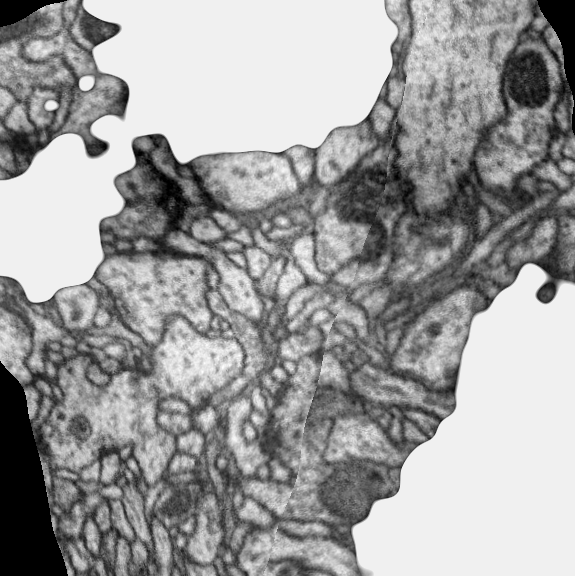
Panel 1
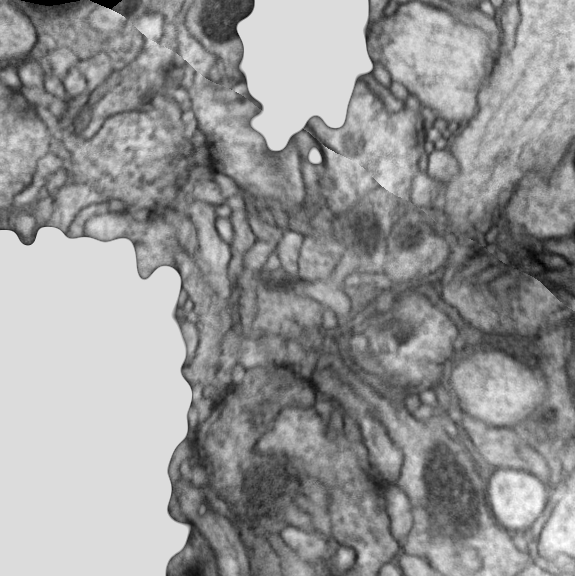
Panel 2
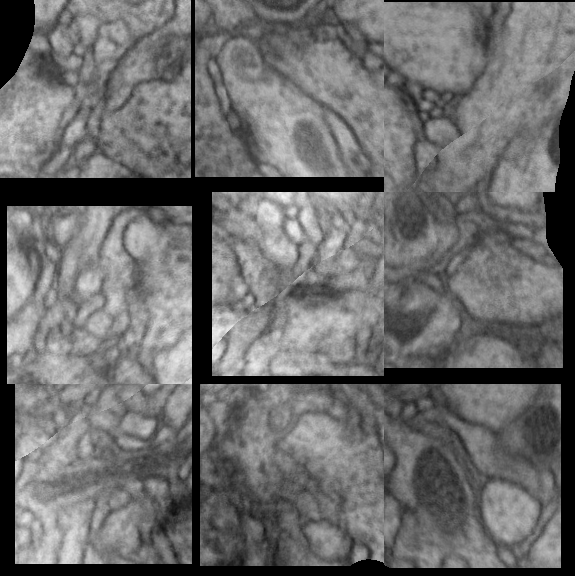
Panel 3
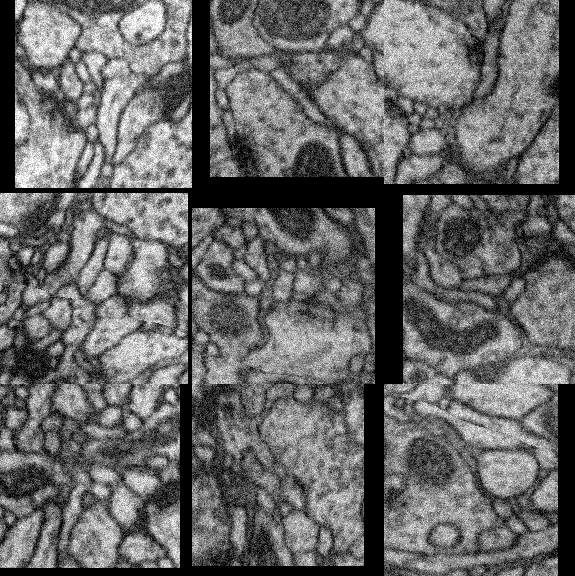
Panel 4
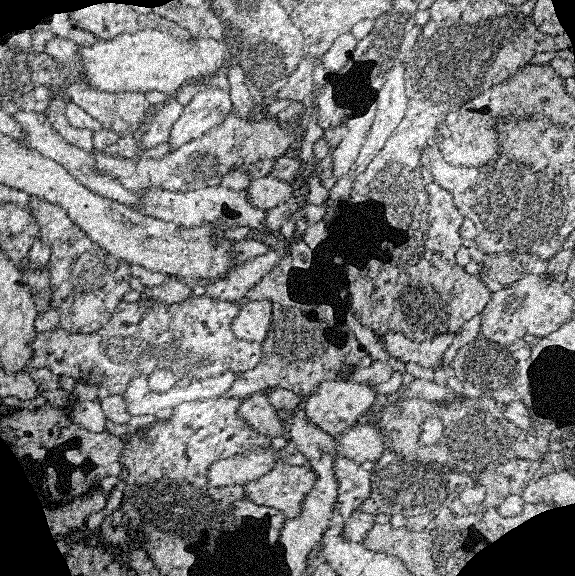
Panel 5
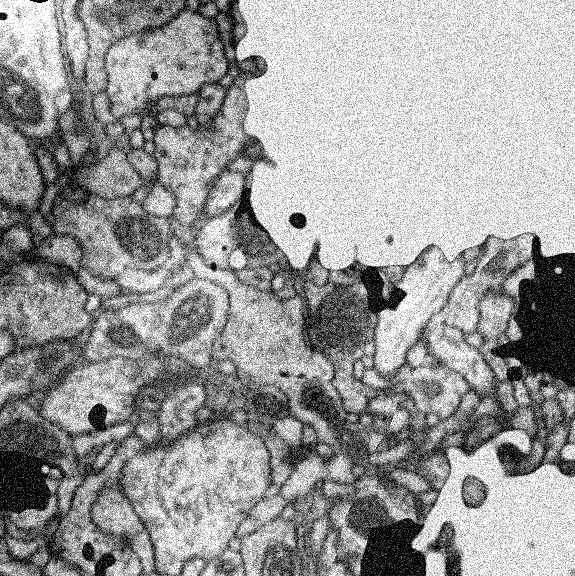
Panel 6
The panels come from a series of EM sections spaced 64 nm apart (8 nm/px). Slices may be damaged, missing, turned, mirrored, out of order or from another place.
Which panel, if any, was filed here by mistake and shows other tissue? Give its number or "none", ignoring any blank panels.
5

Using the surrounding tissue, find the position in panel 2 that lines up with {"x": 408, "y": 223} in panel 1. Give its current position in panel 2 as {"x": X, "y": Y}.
{"x": 402, "y": 232}

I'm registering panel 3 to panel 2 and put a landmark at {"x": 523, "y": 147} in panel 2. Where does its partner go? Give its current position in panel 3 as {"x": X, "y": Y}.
{"x": 498, "y": 135}

